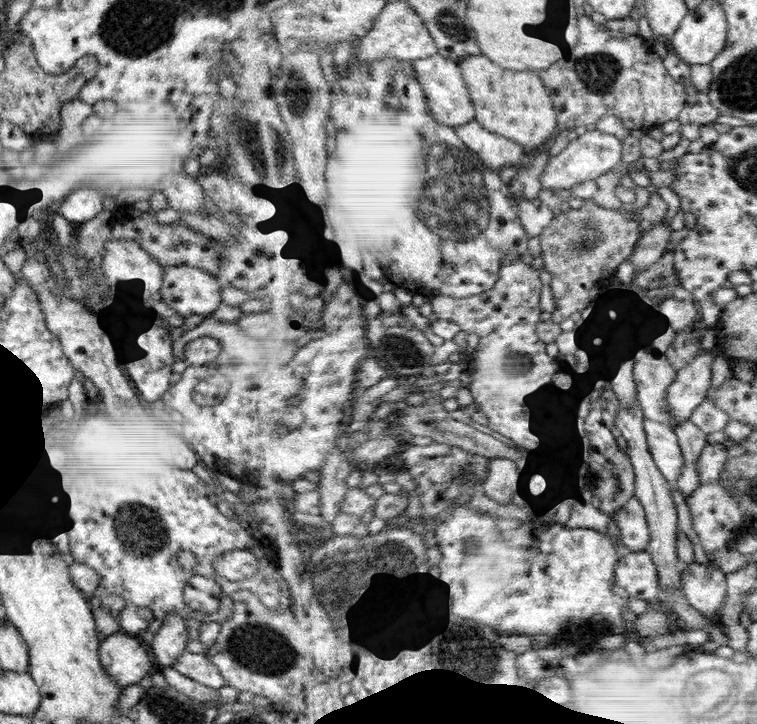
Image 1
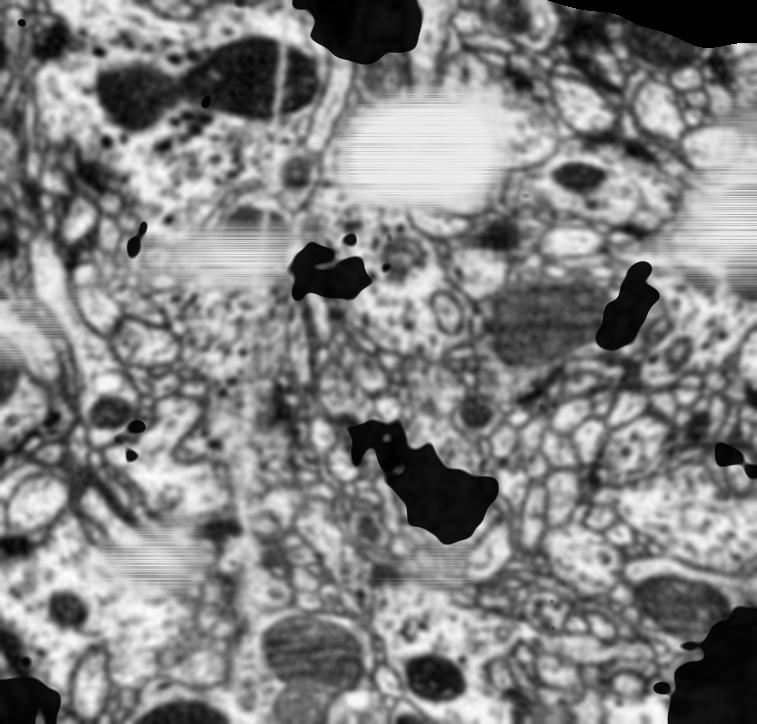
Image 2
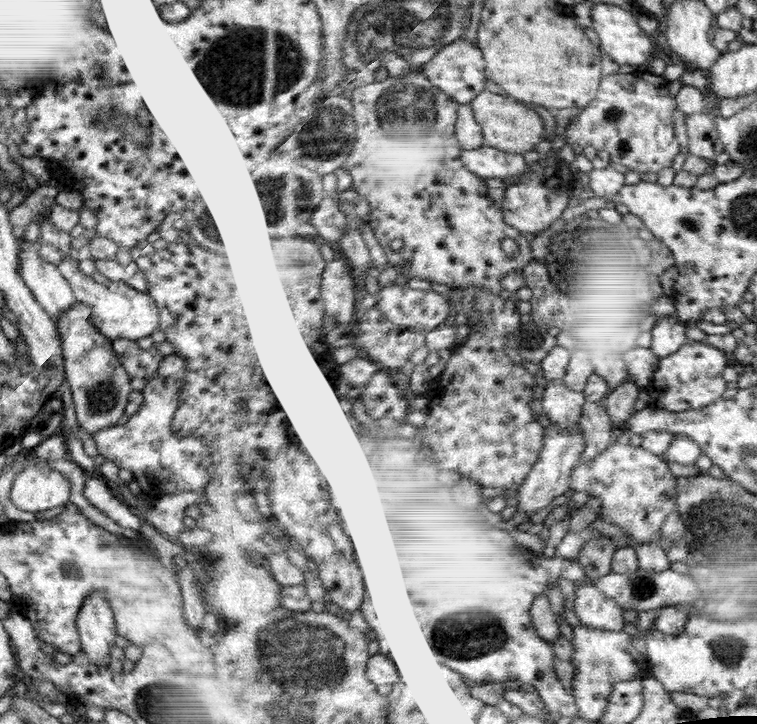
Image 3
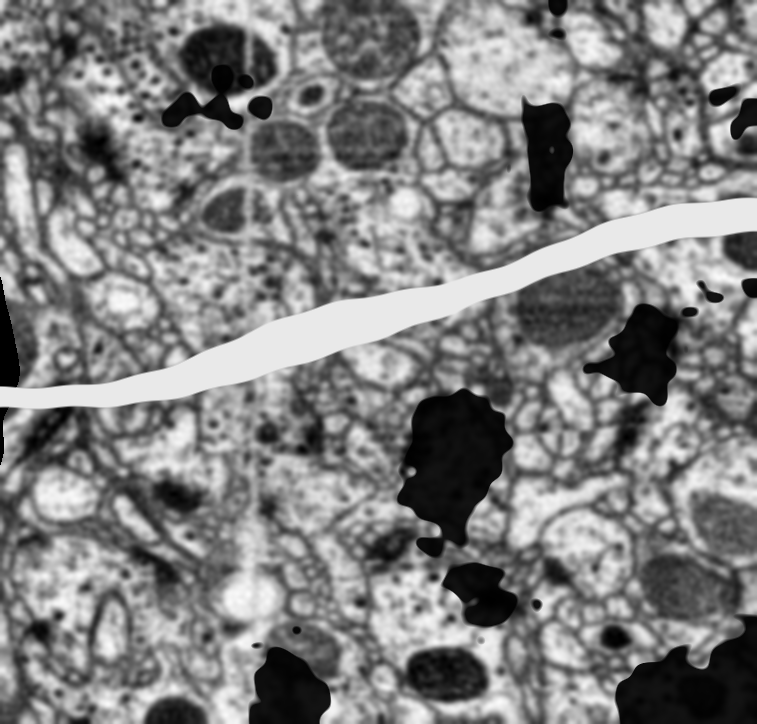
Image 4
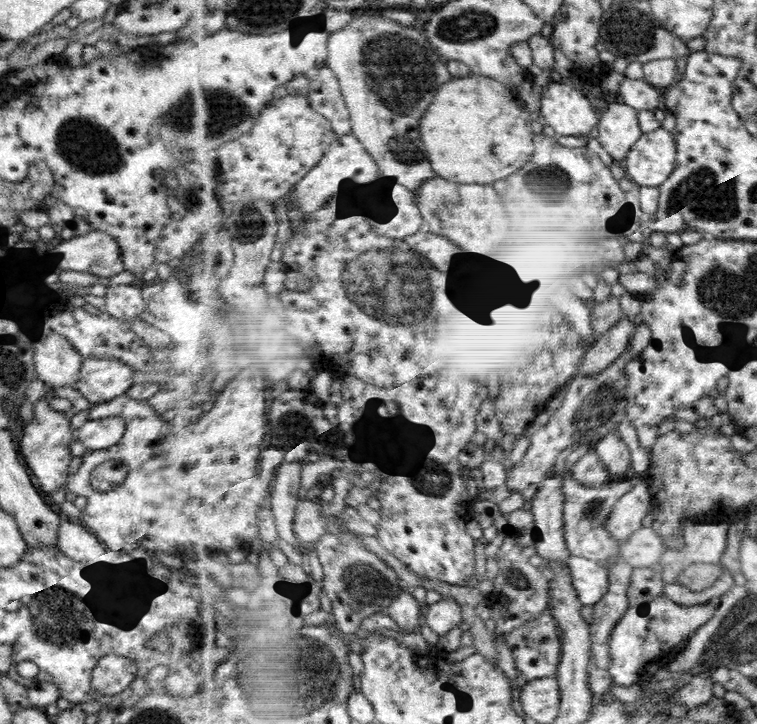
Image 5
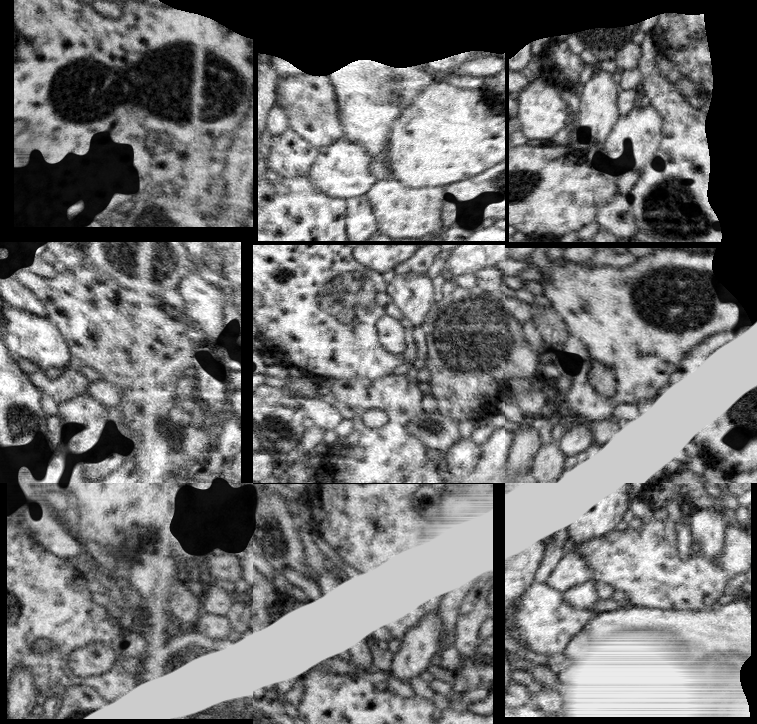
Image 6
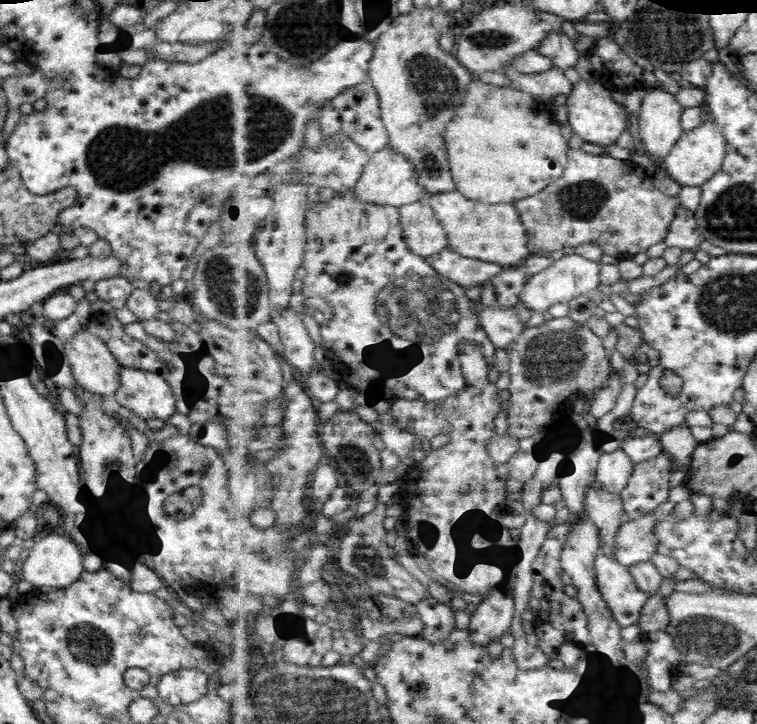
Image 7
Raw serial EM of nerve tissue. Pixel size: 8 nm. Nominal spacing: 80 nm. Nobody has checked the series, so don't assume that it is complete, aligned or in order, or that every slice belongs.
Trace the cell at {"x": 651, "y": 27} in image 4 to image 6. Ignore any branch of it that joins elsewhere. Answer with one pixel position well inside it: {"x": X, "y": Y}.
{"x": 599, "y": 103}

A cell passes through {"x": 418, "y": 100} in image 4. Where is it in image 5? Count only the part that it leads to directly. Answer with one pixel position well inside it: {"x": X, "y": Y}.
{"x": 349, "y": 165}

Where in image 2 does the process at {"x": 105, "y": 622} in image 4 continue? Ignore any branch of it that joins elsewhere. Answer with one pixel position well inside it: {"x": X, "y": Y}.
{"x": 89, "y": 693}

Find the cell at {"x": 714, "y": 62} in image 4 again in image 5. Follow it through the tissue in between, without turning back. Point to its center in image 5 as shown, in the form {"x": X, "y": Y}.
{"x": 651, "y": 162}

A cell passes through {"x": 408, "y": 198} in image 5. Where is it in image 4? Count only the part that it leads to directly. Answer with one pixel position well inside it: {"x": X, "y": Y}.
{"x": 430, "y": 151}

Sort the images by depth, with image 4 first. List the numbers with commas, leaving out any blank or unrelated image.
4, 3, 2, 6, 7, 1, 5

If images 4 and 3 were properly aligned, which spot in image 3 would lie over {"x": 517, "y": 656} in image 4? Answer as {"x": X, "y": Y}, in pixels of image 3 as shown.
{"x": 538, "y": 610}

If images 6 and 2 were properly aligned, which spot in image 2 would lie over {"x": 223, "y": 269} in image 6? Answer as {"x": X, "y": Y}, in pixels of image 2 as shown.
{"x": 316, "y": 226}

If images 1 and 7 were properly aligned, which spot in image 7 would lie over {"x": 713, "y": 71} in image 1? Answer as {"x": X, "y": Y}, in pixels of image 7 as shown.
{"x": 704, "y": 196}

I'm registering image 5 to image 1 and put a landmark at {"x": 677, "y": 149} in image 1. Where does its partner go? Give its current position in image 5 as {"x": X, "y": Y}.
{"x": 639, "y": 253}

